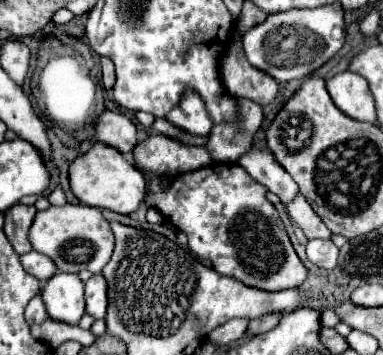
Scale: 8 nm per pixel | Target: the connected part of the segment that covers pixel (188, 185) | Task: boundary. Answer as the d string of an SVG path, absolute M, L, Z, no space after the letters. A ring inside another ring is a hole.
M212 164L204 166L194 172L186 172L176 176L170 186L162 188L160 178L150 180L150 196L148 206L158 208L178 230L186 232L188 236L188 248L200 256L202 260L210 260L212 268L218 274L232 276L238 282L260 288L266 292L278 292L286 288L298 288L304 278L308 278L308 270L298 258L298 254L292 248L292 242L286 234L284 222L278 216L278 210L268 202L266 188L260 186L242 166L238 164Z

